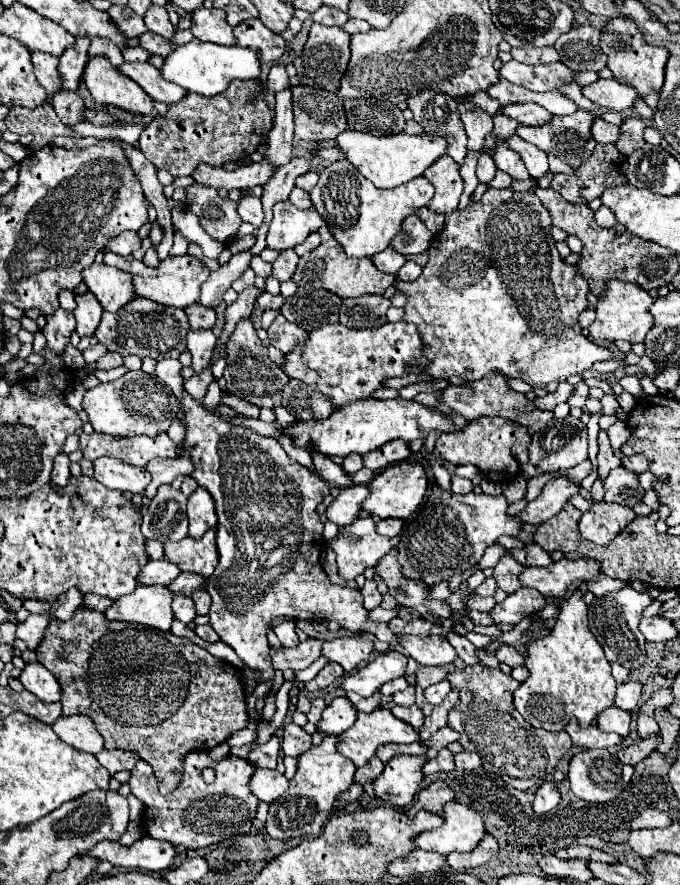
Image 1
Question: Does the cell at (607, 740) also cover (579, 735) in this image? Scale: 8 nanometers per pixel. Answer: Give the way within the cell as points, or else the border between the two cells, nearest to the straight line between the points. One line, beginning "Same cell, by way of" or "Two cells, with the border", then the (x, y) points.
Same cell, by way of (593, 739)

